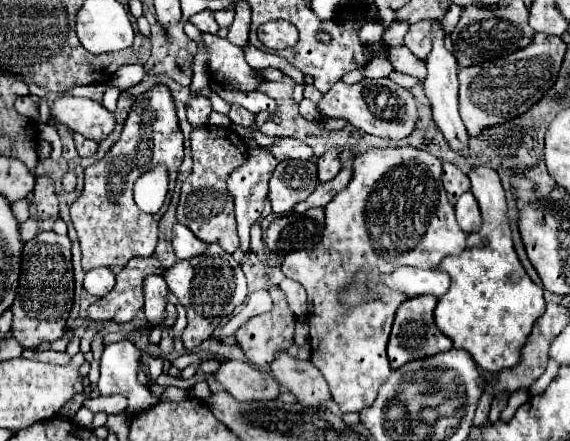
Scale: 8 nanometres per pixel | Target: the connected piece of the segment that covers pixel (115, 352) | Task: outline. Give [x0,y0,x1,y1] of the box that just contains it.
[97,339,159,414]

